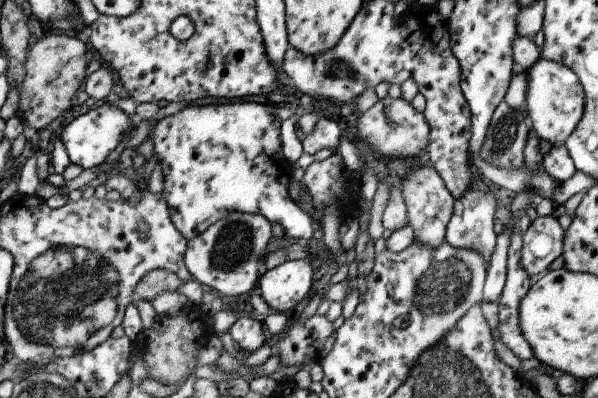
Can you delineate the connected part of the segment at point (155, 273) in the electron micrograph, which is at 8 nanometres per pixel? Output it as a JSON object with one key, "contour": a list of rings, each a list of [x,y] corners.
{"contour":[[[151,270],[147,272],[134,288],[133,301],[152,301],[156,296],[179,288],[184,282],[169,270]]]}

